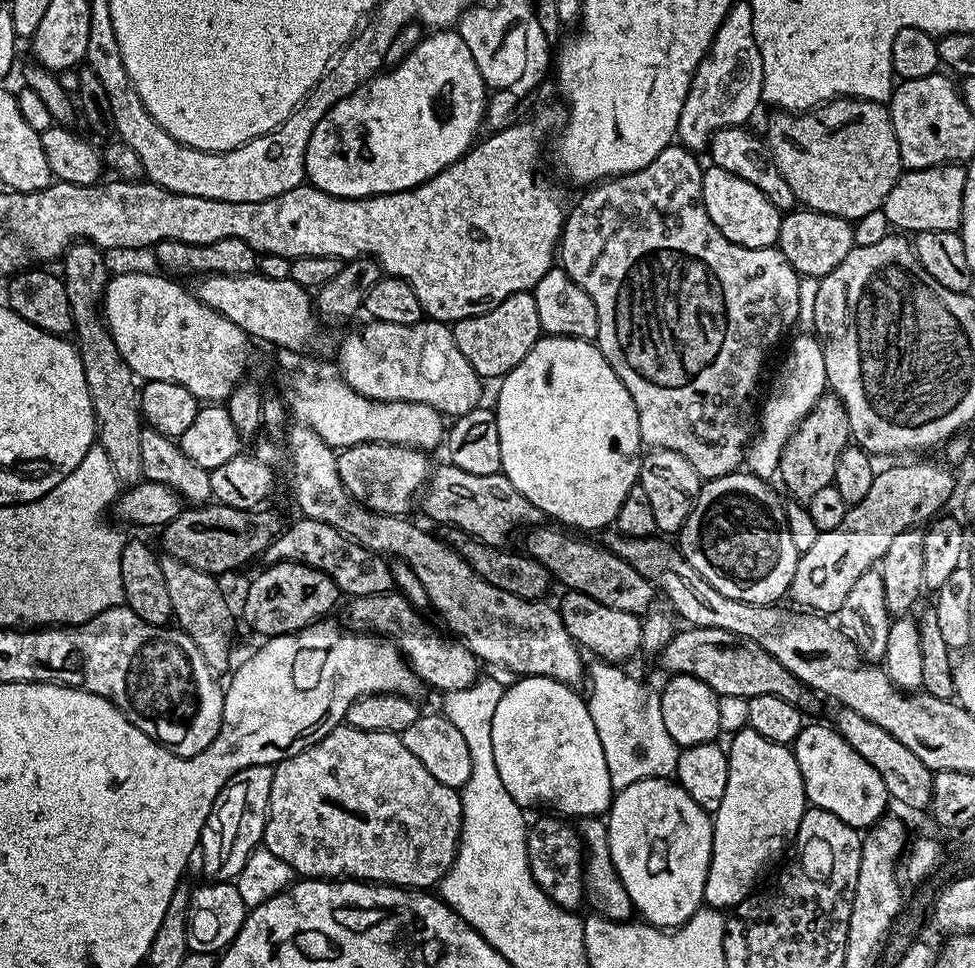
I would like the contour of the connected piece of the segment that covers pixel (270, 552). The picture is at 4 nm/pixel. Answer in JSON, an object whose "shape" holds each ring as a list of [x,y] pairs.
{"shape":[[[296,518],[296,521],[289,528],[287,525],[277,536],[276,541],[264,551],[262,560],[265,565],[279,564],[282,560],[289,560],[295,564],[305,564],[314,570],[322,570],[339,586],[341,593],[348,598],[353,596],[373,596],[379,592],[393,591],[394,588],[394,584],[392,584],[392,568],[388,565],[391,563],[385,557],[381,556],[379,552],[372,552],[366,546],[354,542],[346,534],[334,530],[334,526],[326,526],[326,522],[318,522],[317,520]]]}

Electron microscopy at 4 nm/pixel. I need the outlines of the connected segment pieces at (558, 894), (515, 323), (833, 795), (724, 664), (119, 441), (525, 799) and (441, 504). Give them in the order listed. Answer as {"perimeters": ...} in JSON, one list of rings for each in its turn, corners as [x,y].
{"perimeters":[[[[550,814],[541,820],[532,820],[528,830],[528,865],[534,874],[534,882],[542,886],[544,893],[558,906],[569,910],[579,909],[584,899],[584,842],[579,831],[572,828],[567,819]]],[[[531,292],[510,294],[510,298],[506,298],[506,302],[498,302],[494,310],[457,320],[451,329],[454,342],[458,342],[458,350],[462,350],[466,362],[470,362],[470,366],[474,366],[482,378],[503,378],[507,372],[514,370],[514,366],[518,366],[518,362],[522,362],[522,358],[526,358],[526,354],[530,354],[542,335],[538,322],[538,305]]],[[[805,723],[794,745],[794,755],[804,783],[804,798],[811,807],[838,814],[849,829],[871,829],[872,825],[889,811],[890,797],[882,774],[842,738],[835,727]]],[[[685,627],[683,630],[677,631],[674,638],[670,638],[666,648],[659,652],[659,660],[661,666],[666,670],[665,673],[698,678],[698,682],[706,682],[706,686],[710,686],[710,690],[714,690],[719,697],[729,696],[748,701],[750,698],[758,698],[758,694],[774,694],[774,698],[782,698],[786,702],[790,702],[790,706],[794,706],[801,714],[809,714],[808,712],[814,711],[816,700],[818,701],[817,693],[807,688],[798,678],[794,678],[794,674],[790,674],[790,670],[786,670],[786,666],[782,666],[782,662],[778,662],[778,658],[774,658],[774,654],[770,654],[752,640],[742,638],[738,634],[730,634],[730,630]]],[[[77,242],[64,251],[62,265],[62,279],[66,286],[66,299],[70,302],[70,314],[74,325],[74,343],[80,349],[82,358],[82,370],[86,374],[86,386],[90,390],[90,402],[96,419],[96,438],[110,457],[110,466],[114,466],[114,474],[120,480],[121,485],[131,486],[139,484],[144,475],[144,463],[142,462],[142,417],[140,414],[140,397],[137,385],[130,366],[126,366],[126,358],[118,354],[118,346],[114,346],[114,338],[108,330],[102,315],[102,301],[104,287],[108,285],[110,271],[104,261],[105,253],[96,245],[87,242]]],[[[545,676],[521,677],[520,679],[517,679],[514,682],[516,682],[516,683],[514,683],[513,685],[510,684],[505,689],[505,692],[502,696],[502,701],[498,702],[498,707],[497,707],[496,710],[494,710],[493,725],[491,726],[491,737],[493,739],[493,745],[494,745],[494,762],[496,762],[497,765],[498,765],[498,774],[501,775],[502,782],[505,783],[506,790],[509,791],[510,796],[512,798],[514,798],[514,800],[516,802],[518,802],[520,804],[520,806],[523,807],[523,808],[530,807],[529,806],[530,804],[538,804],[542,800],[544,803],[550,804],[552,807],[554,807],[554,808],[551,808],[551,809],[554,809],[559,815],[562,815],[562,816],[565,816],[565,817],[568,817],[568,818],[573,818],[572,816],[576,816],[575,818],[583,818],[583,817],[586,817],[586,816],[597,816],[597,815],[600,816],[600,815],[603,815],[604,813],[607,813],[607,811],[611,807],[612,798],[613,798],[613,795],[614,795],[614,789],[613,789],[612,783],[610,782],[610,774],[609,774],[609,770],[606,767],[605,754],[602,751],[602,744],[599,741],[598,732],[596,731],[596,729],[594,727],[593,719],[590,716],[587,701],[581,695],[579,697],[575,693],[576,690],[571,685],[560,683],[556,679],[546,678]]],[[[450,462],[433,467],[422,493],[424,512],[432,520],[448,528],[457,528],[487,544],[507,545],[508,535],[523,524],[536,526],[541,523],[542,513],[514,490],[503,474],[466,474]]]]}

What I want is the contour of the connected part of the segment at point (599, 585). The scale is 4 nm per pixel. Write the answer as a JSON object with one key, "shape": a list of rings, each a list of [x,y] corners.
{"shape":[[[536,526],[531,529],[528,536],[527,555],[533,556],[557,581],[565,585],[565,589],[581,592],[594,602],[602,602],[602,606],[614,606],[614,610],[626,610],[630,614],[643,617],[649,608],[653,607],[657,589],[630,562],[618,558],[610,549],[599,543],[591,544],[588,540],[575,540],[572,535],[561,527]]]}

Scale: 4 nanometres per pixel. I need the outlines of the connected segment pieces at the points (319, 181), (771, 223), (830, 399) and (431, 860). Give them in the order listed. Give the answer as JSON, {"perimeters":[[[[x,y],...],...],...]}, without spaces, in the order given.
{"perimeters":[[[[433,31],[425,35],[410,54],[406,54],[403,64],[373,76],[368,83],[354,90],[354,94],[342,98],[342,102],[338,102],[334,110],[328,111],[326,118],[314,126],[314,134],[310,134],[304,155],[307,183],[331,196],[351,200],[417,188],[463,158],[472,147],[477,139],[476,131],[484,124],[489,95],[482,74],[478,74],[478,66],[474,66],[474,58],[466,42],[462,42],[459,31]]],[[[705,167],[702,203],[710,222],[714,222],[720,233],[738,246],[771,248],[779,241],[780,209],[772,205],[770,198],[766,198],[766,194],[758,190],[758,186],[750,186],[746,178],[738,178],[721,168]]],[[[820,396],[812,409],[802,418],[800,425],[790,434],[782,450],[778,480],[784,483],[787,495],[791,499],[807,502],[814,498],[814,494],[818,494],[818,490],[833,487],[835,466],[844,448],[849,447],[851,435],[850,422],[846,418],[846,410],[839,396]]],[[[341,726],[335,728],[326,738],[322,738],[314,746],[303,748],[296,756],[281,760],[272,769],[274,782],[270,786],[270,806],[268,807],[268,821],[264,827],[263,847],[270,850],[282,862],[290,865],[293,873],[300,878],[347,878],[362,880],[374,884],[394,884],[398,888],[415,888],[417,890],[432,890],[444,879],[445,874],[456,857],[460,845],[460,831],[462,830],[462,802],[460,793],[450,786],[442,786],[410,750],[401,742],[395,732],[367,732],[357,728]]]]}

